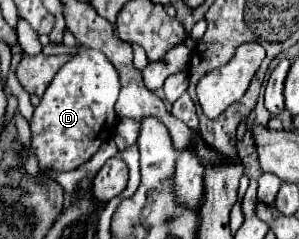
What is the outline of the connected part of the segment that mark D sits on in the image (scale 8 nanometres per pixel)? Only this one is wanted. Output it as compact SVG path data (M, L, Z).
M84 49L76 53L66 65L60 67L52 83L48 85L42 103L36 107L34 117L30 121L32 129L32 153L38 157L40 169L54 169L58 173L62 171L74 171L82 163L86 163L98 149L100 145L110 137L110 131L116 127L116 111L114 103L118 99L120 91L120 81L114 65L96 49Z

